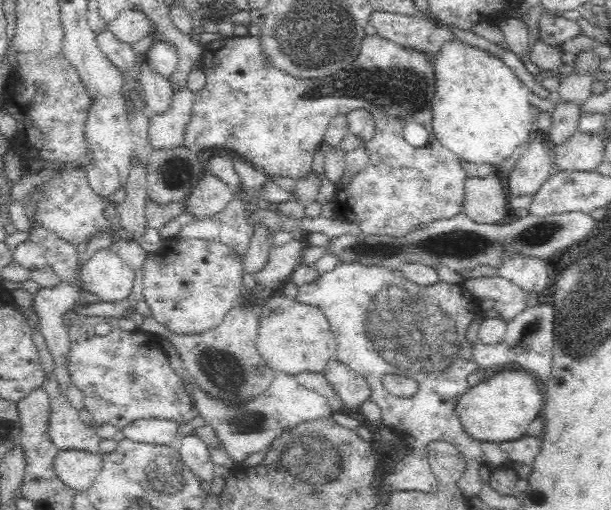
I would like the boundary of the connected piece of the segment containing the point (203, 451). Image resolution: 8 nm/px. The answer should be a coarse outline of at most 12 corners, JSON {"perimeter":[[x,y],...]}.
{"perimeter":[[194,433],[176,443],[180,459],[199,480],[211,482],[208,445]]}

